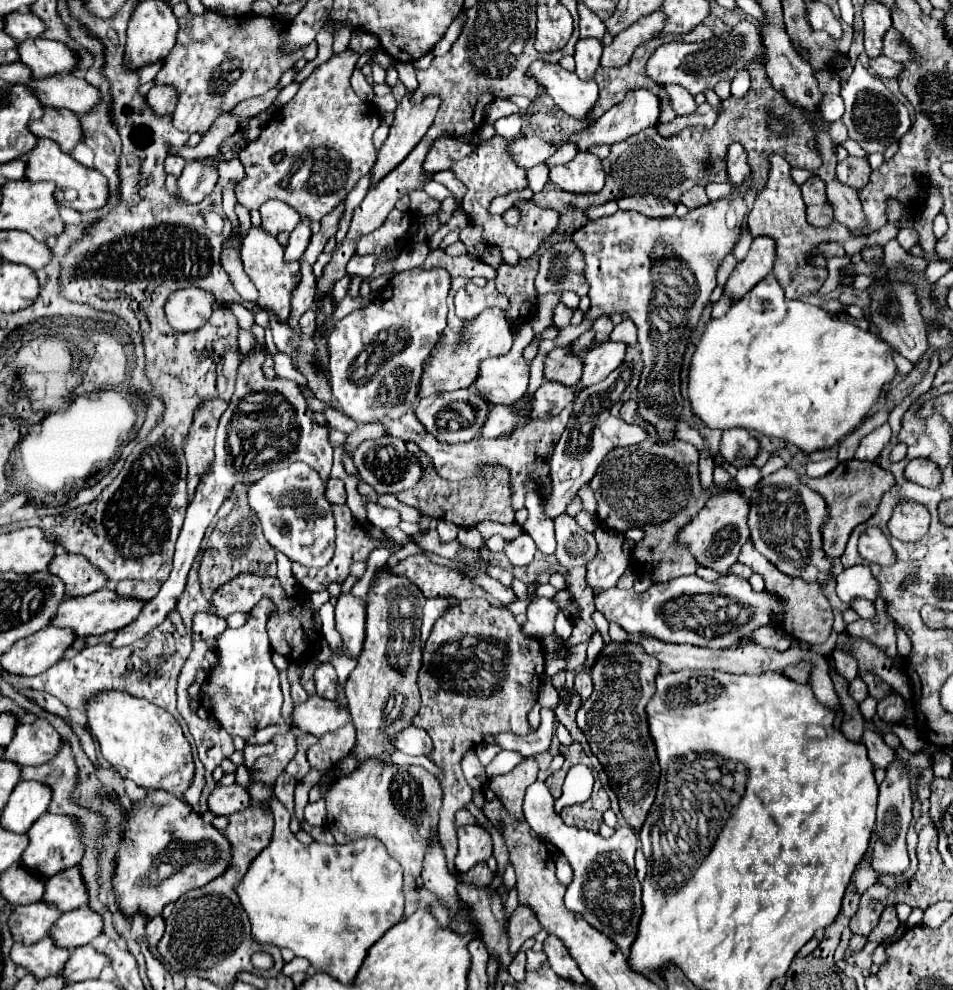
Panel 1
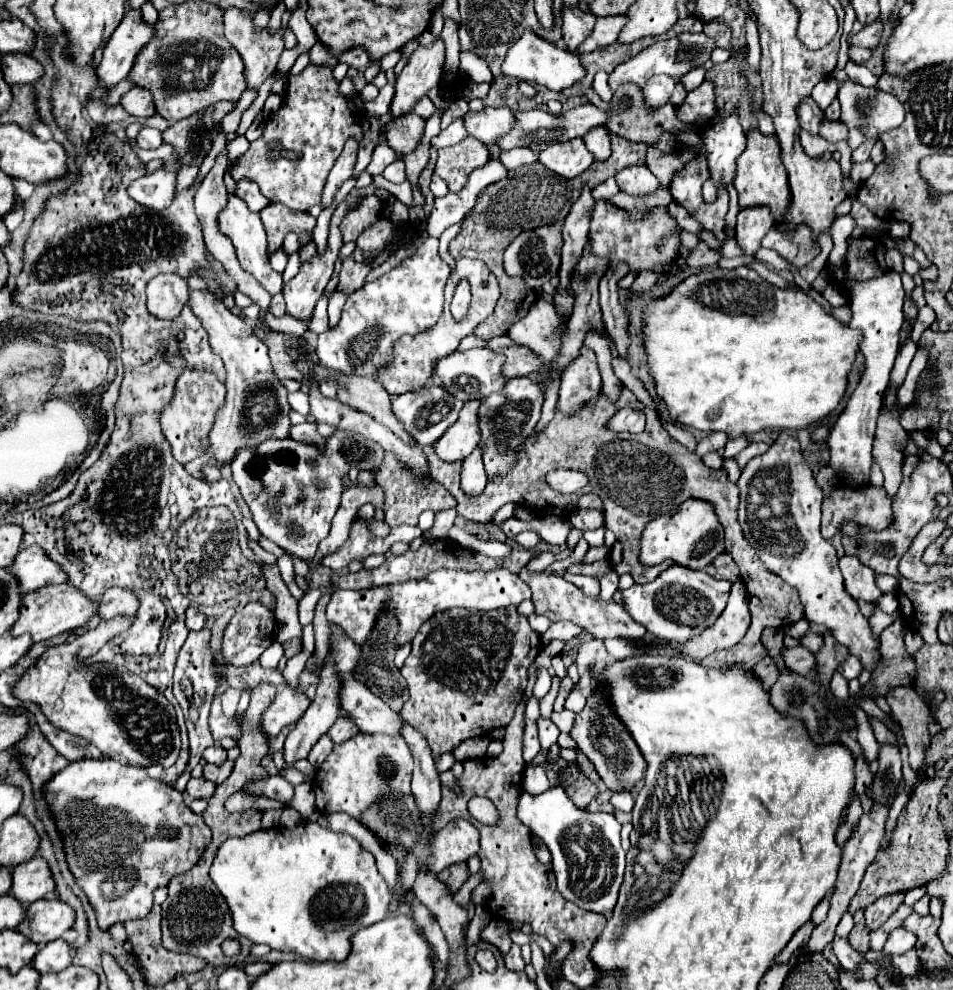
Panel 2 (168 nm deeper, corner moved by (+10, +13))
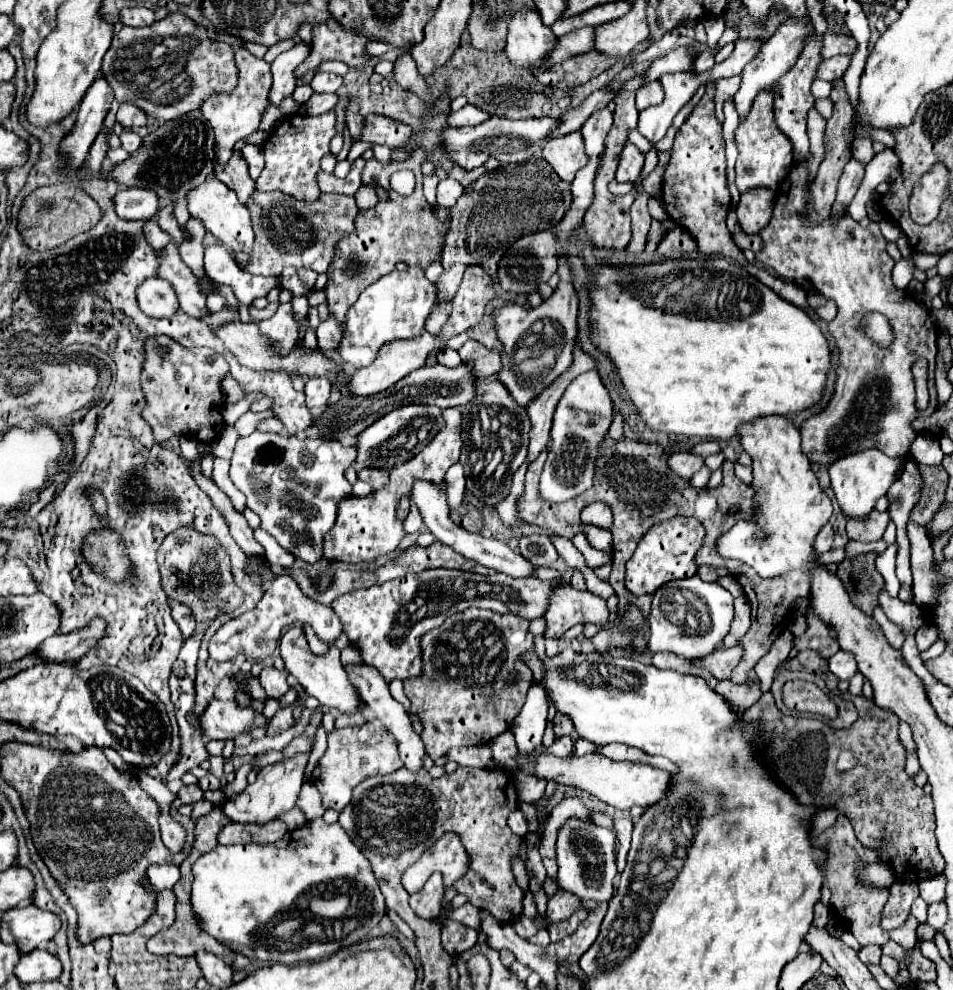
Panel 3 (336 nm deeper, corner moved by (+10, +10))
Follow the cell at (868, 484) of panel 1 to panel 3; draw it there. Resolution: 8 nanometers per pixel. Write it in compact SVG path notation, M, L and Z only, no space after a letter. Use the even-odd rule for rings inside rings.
M826 523L826 525L820 529L814 547L816 547L818 553L826 553L826 551L832 549L832 525L830 525L830 523Z

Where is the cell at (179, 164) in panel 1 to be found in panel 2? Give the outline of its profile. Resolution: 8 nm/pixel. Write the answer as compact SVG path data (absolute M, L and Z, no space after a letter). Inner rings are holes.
M144 126L144 128L138 132L136 142L138 142L140 148L146 148L146 150L150 150L150 148L158 148L158 146L162 144L162 134L160 134L160 130L156 130L156 128L148 128L148 126Z

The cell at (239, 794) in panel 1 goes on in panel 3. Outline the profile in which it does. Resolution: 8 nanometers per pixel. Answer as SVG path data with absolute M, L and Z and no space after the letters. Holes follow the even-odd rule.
M186 785L186 787L182 787L180 789L180 793L178 793L178 799L186 805L186 803L196 803L196 801L200 801L202 799L202 789L198 787L198 785Z

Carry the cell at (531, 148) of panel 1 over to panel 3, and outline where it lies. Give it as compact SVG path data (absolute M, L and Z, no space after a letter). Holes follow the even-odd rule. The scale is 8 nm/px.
M466 105L460 111L450 111L446 121L450 127L472 127L472 125L480 125L488 117L490 115L486 115L482 109L478 109L474 105Z

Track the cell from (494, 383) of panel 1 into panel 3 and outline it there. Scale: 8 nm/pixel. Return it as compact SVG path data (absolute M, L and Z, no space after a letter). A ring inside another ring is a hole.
M460 363L458 367L444 367L444 365L424 365L422 369L416 369L398 385L392 385L390 389L368 395L368 397L350 397L350 399L340 399L336 405L324 409L322 415L316 417L314 427L318 429L320 437L324 439L338 439L346 441L348 437L358 437L366 427L370 427L374 421L384 417L396 407L412 405L412 403L424 403L424 405L438 405L442 409L448 407L464 407L474 399L476 393L476 377L474 377L474 365Z

